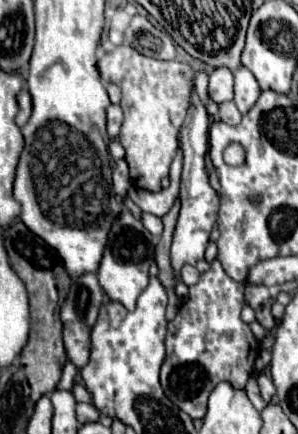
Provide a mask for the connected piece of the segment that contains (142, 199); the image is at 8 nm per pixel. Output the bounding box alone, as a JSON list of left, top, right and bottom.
[129,143,183,216]

